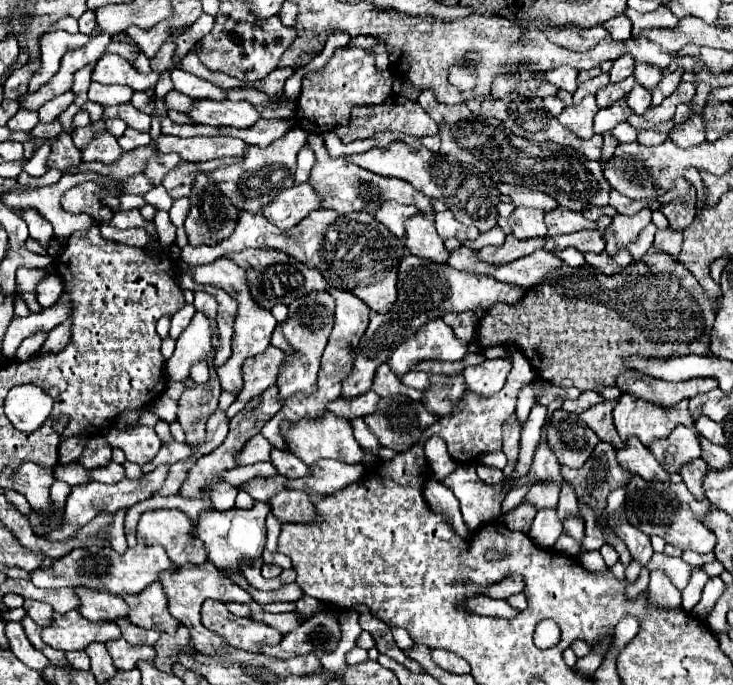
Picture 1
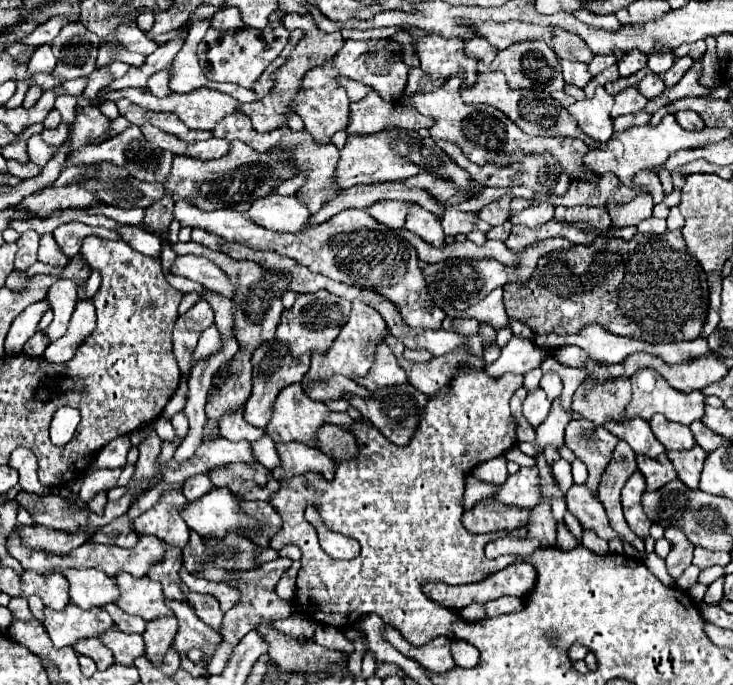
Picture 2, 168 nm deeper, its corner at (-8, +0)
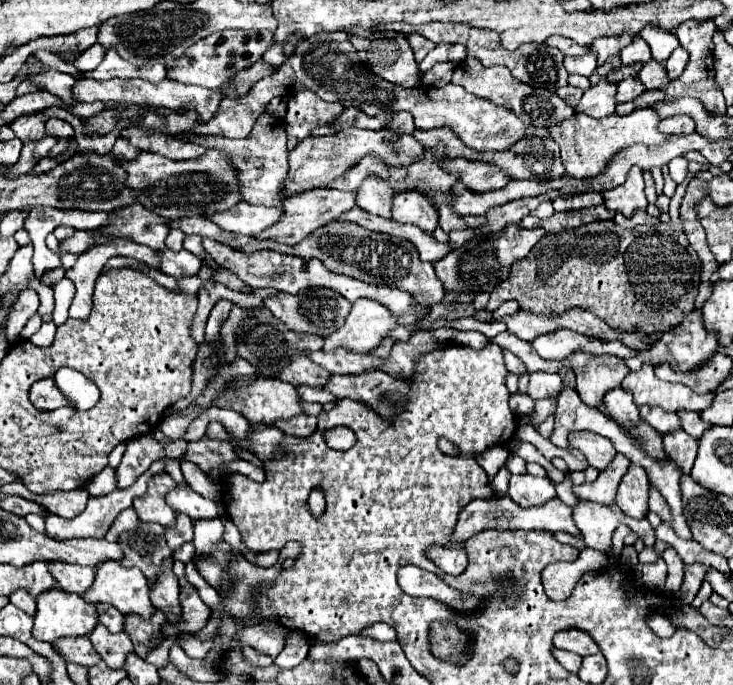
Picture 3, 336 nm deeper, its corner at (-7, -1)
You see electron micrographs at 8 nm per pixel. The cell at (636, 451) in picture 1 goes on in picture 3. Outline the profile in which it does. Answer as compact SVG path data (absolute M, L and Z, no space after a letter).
M621 387L611 389L605 399L603 399L609 415L613 417L613 421L617 421L621 427L625 427L627 431L631 431L635 425L641 423L641 415L637 405L633 403L633 397L623 391Z

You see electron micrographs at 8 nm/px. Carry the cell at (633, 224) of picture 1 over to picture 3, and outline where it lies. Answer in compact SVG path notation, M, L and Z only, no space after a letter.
M633 167L623 185L603 191L605 207L609 211L621 213L623 217L631 217L637 211L647 211L647 199L645 199L643 187L645 187L643 185L643 171Z

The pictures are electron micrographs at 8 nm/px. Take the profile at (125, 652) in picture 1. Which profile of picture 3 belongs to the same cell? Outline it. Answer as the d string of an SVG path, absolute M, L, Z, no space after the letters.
M97 625L87 637L111 669L121 669L125 665L125 657L133 653L133 643L127 633L109 633L103 625Z

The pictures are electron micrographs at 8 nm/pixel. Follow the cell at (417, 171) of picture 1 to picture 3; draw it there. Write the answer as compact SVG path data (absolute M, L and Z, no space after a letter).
M349 127L327 137L307 137L289 153L289 177L285 181L283 191L291 195L291 193L305 193L317 187L327 187L337 177L343 177L351 167L359 165L365 155L379 157L389 167L407 167L419 161L423 157L423 151L425 147L413 135L397 133L389 127L379 131Z

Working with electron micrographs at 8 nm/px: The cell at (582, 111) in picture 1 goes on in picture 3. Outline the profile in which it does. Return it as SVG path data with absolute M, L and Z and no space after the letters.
M601 79L595 87L589 87L583 93L575 111L587 113L593 119L609 117L615 113L615 91L617 87L613 83L609 83L607 79Z

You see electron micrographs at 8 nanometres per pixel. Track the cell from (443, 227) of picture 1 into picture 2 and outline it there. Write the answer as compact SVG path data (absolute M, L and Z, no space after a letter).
M448 210L444 214L444 220L442 220L442 228L444 228L444 234L446 236L456 236L456 234L468 234L472 230L482 230L482 232L488 232L492 226L478 220L476 214L468 214L468 212L458 212L458 210Z

